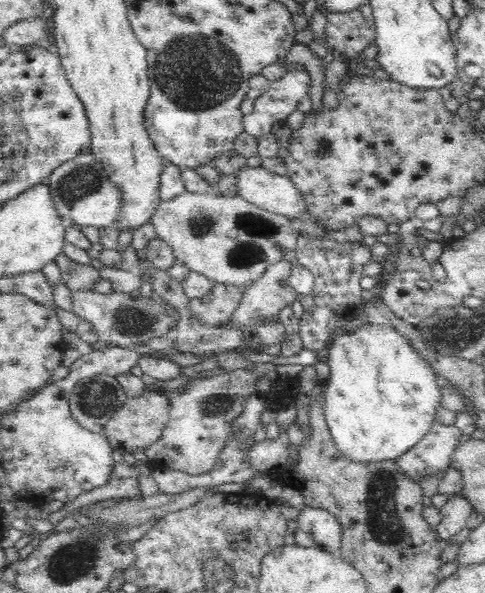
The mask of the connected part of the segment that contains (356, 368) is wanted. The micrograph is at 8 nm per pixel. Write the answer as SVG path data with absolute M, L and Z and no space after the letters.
M367 318L351 333L336 337L332 341L328 352L327 364L330 366L330 375L329 380L325 382L325 391L321 393L323 417L328 425L335 448L344 459L347 459L350 463L359 463L360 465L361 463L364 465L369 465L369 463L391 463L409 453L413 447L416 447L419 442L425 439L436 421L435 413L437 413L437 407L440 405L441 392L439 392L439 386L436 382L437 375L435 375L433 368L419 357L419 354L409 346L403 336L397 334L397 331L393 330L393 328L377 325Z

